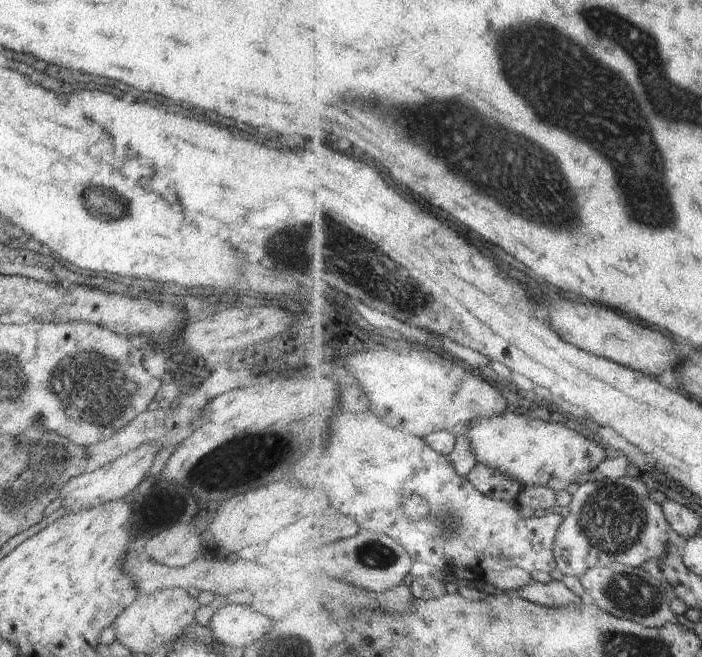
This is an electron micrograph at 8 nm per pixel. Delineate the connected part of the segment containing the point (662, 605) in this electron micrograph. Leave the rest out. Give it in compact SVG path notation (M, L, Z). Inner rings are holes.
M620 561L610 565L599 565L590 568L590 571L581 577L581 582L589 595L588 600L612 615L646 627L662 627L671 622L678 622L678 616L670 608L670 603L675 598L671 584L656 580L650 572L641 567Z

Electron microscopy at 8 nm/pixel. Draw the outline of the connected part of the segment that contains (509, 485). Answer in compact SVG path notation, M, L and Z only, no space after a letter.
M478 463L467 478L483 494L504 501L517 502L525 488L521 483L511 480L503 473L497 472L494 468L483 463Z

